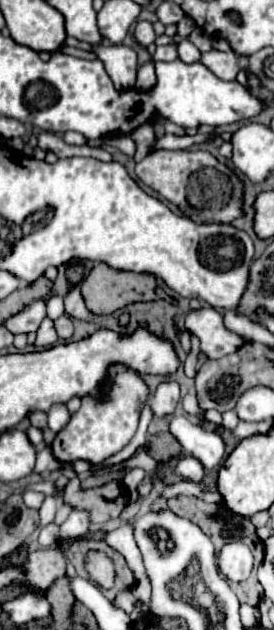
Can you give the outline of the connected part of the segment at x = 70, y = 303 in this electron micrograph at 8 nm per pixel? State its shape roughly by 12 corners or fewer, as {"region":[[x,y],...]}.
{"region":[[79,286],[65,296],[67,316],[91,322]]}

